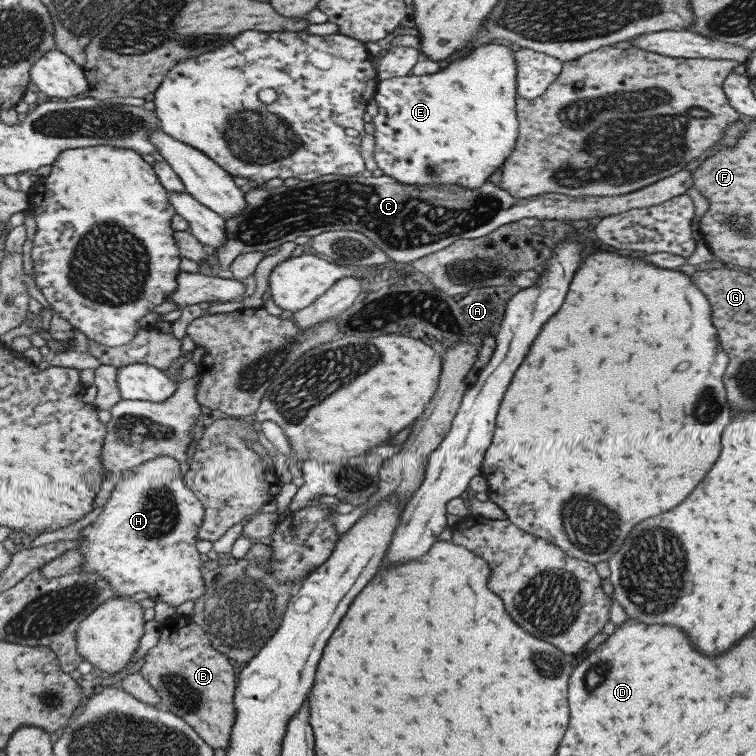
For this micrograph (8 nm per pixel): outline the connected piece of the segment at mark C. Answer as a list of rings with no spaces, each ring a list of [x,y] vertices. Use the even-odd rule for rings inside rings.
[[[679,171],[662,178],[653,184],[634,190],[630,193],[602,197],[571,197],[559,193],[541,194],[529,198],[513,198],[506,190],[501,190],[489,180],[483,182],[475,190],[465,190],[461,186],[439,184],[438,186],[405,186],[389,176],[373,177],[370,174],[358,175],[326,175],[313,180],[299,181],[291,187],[281,185],[277,188],[265,187],[250,188],[245,194],[245,210],[235,214],[233,218],[225,218],[223,228],[226,234],[225,245],[219,246],[211,257],[217,262],[217,269],[228,270],[230,262],[241,253],[265,252],[281,244],[292,242],[299,236],[309,237],[321,232],[335,230],[351,230],[363,234],[383,251],[385,256],[393,262],[411,263],[417,258],[433,254],[453,242],[464,239],[475,239],[493,233],[496,228],[508,222],[515,222],[522,218],[540,218],[547,220],[560,220],[582,222],[589,218],[603,218],[611,214],[619,214],[631,208],[647,208],[657,206],[665,200],[685,194],[692,187],[690,171]]]

